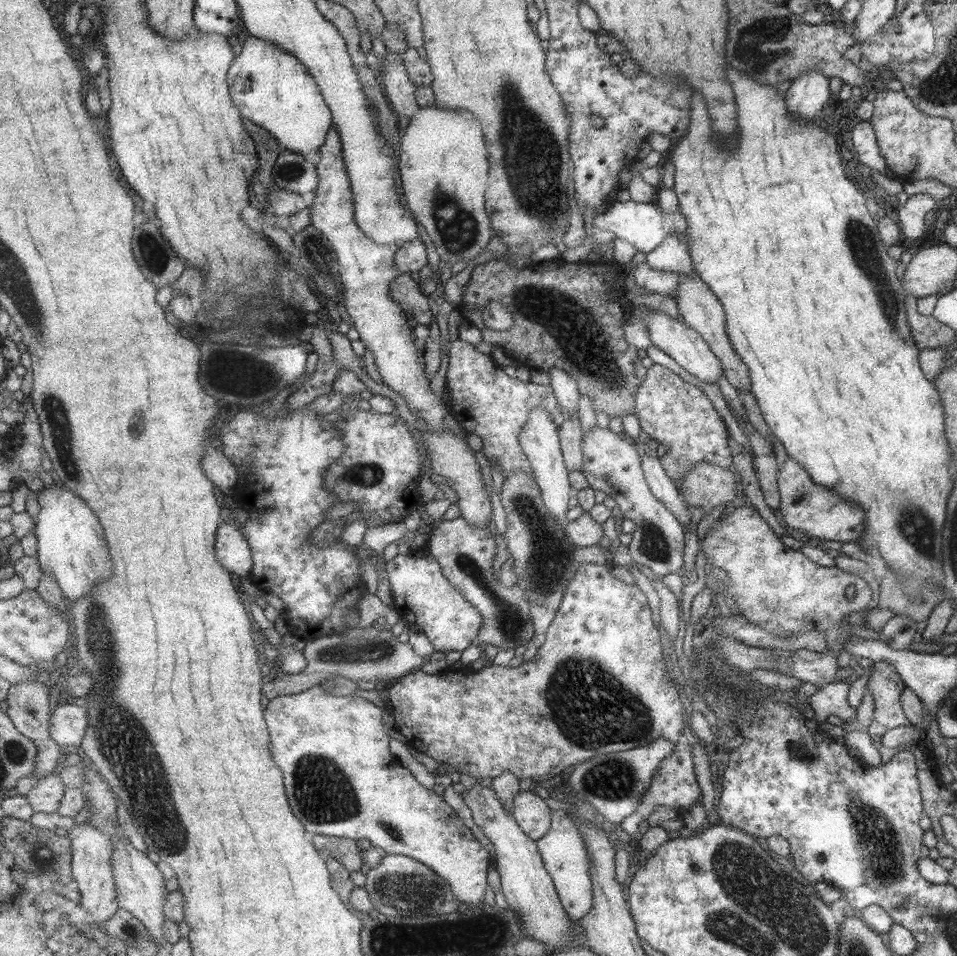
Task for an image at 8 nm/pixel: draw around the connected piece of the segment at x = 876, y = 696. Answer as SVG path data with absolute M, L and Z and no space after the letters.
M885 661L872 665L866 682L866 691L873 698L872 721L867 727L873 748L880 754L880 762L885 764L895 752L909 750L911 745L900 744L887 748L881 744L882 734L897 726L911 725L900 706L901 691L904 683L895 672L895 668Z

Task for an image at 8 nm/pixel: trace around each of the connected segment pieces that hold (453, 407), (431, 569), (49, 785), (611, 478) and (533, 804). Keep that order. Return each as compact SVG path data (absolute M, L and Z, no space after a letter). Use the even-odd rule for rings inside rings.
M453 309L448 317L449 364L445 373L445 384L448 390L447 404L450 415L467 435L473 434L481 440L481 452L491 464L497 464L503 477L514 472L531 473L528 457L520 447L519 436L528 420L529 411L534 406L547 410L556 428L563 423L563 414L559 412L552 388L527 381L523 383L516 377L503 373L503 368L492 360L490 355L479 353L473 345L461 341L457 337L457 327L465 320L457 309Z
M424 549L410 550L404 555L396 555L393 560L385 562L385 573L389 583L389 593L392 598L392 603L400 617L406 624L413 624L415 628L427 637L427 641L431 644L435 651L451 652L455 650L461 652L469 645L477 636L477 632L484 624L480 613L465 601L460 590L453 589L453 586L447 583L443 578L440 566L427 554Z
M51 773L47 774L45 778L39 778L36 786L28 790L24 798L33 812L53 814L60 809L65 790L67 790L67 786L65 786L63 778Z
M596 425L593 431L589 431L588 433L583 432L582 439L583 464L580 471L584 474L585 480L588 482L589 487L591 487L594 491L603 492L605 496L609 496L609 498L612 498L616 502L616 505L619 507L619 510L622 512L622 518L631 520L631 522L633 522L633 524L635 525L635 532L631 534L630 543L627 545L629 556L631 556L631 561L633 561L633 563L636 563L637 566L641 565L643 567L646 567L647 569L649 569L649 574L655 575L657 577L664 577L665 575L671 573L681 573L684 566L682 560L683 529L681 528L681 525L675 520L675 517L660 502L657 502L657 499L653 494L651 494L651 491L648 489L646 480L644 479L644 474L642 473L642 468L640 467L641 459L635 451L633 443L626 437L615 435L615 433L609 431L608 427L601 427L598 425Z
M530 791L519 792L514 796L511 815L534 841L549 830L549 808L545 806L543 799Z

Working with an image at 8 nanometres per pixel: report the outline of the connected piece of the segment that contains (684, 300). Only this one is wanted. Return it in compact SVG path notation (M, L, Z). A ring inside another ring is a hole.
M694 273L679 274L678 285L676 288L676 307L680 320L692 328L695 332L704 339L705 344L716 355L717 360L723 366L724 375L735 390L746 390L751 393L751 379L749 378L749 371L747 366L741 362L739 355L733 350L728 334L725 332L725 311L717 297L709 290L706 284L701 282L701 279Z

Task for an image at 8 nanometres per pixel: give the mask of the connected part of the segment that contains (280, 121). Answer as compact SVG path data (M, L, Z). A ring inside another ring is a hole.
M251 35L233 61L228 80L229 93L242 117L269 131L281 147L301 157L323 147L332 127L331 110L324 102L320 86L291 52Z

